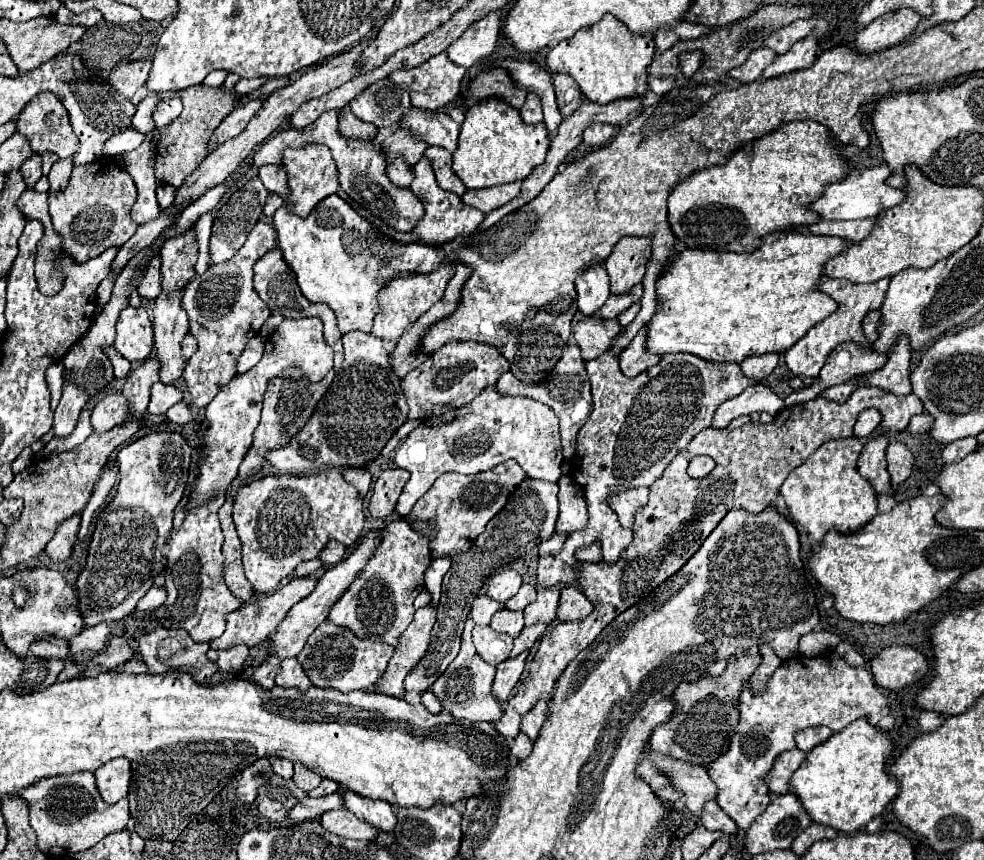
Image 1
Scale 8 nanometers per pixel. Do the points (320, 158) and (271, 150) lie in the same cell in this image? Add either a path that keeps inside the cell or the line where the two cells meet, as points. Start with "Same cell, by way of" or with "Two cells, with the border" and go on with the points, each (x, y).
Two cells, with the border (281, 165), (283, 152), (286, 149), (298, 150), (311, 144), (327, 145), (333, 155), (335, 166), (337, 166), (339, 171), (341, 188)

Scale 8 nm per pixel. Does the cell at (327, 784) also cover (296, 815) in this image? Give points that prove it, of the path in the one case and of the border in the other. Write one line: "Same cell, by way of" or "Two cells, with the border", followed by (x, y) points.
Two cells, with the border (309, 796), (318, 798), (323, 797), (324, 795), (331, 795), (332, 793), (336, 793), (336, 791), (341, 791)

